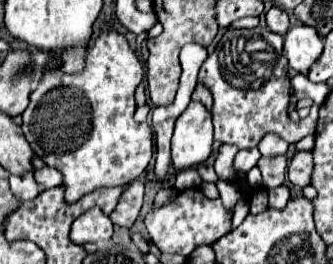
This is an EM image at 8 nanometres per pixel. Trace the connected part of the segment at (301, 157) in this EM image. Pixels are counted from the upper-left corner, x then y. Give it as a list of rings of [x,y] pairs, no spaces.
[[[296,153],[288,167],[288,179],[292,185],[306,187],[312,181],[312,171],[314,171],[312,153]]]

